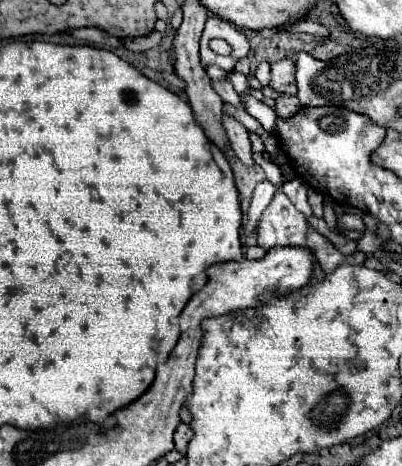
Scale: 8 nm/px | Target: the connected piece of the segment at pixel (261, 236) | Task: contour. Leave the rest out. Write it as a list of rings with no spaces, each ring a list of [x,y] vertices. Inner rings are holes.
[[[269,174],[269,180],[279,188],[273,202],[261,214],[257,244],[265,250],[273,246],[305,246],[307,218],[281,192],[281,174]]]

